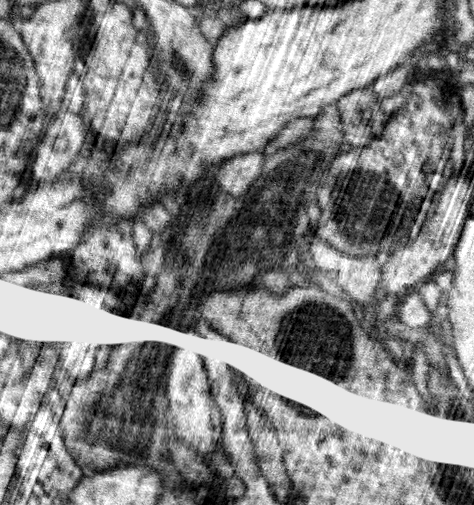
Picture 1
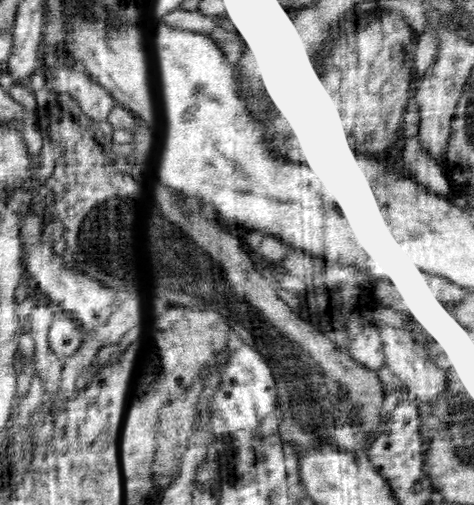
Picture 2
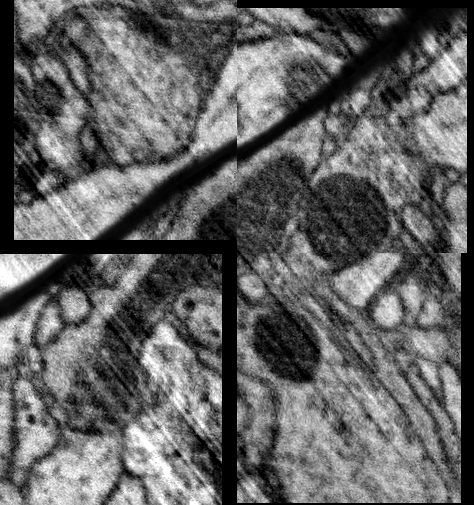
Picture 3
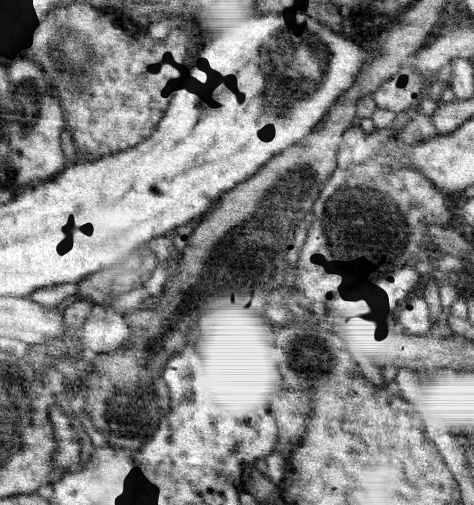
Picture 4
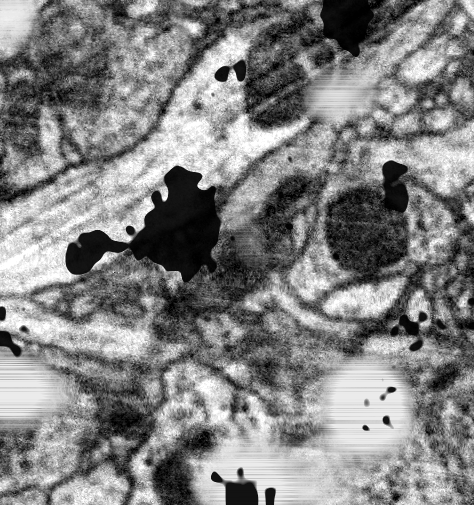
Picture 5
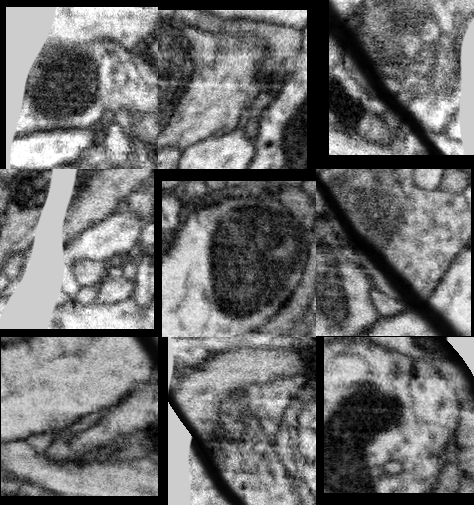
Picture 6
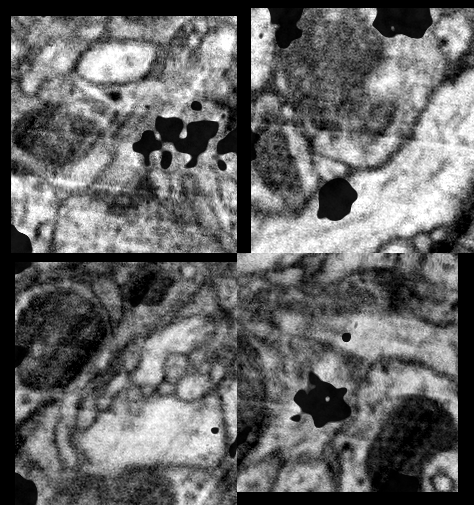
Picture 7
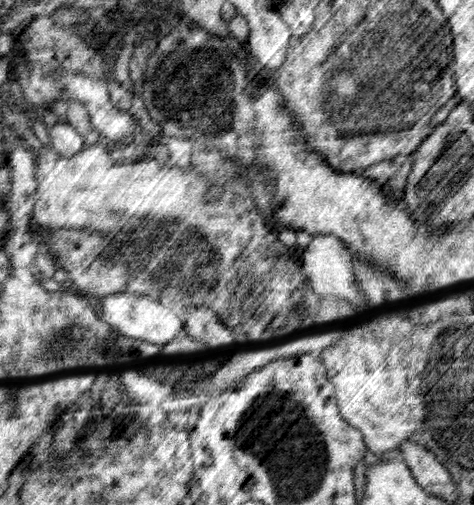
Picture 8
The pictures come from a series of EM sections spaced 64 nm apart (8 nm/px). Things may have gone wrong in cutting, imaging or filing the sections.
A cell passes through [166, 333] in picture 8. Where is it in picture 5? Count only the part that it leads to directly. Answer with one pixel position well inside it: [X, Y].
[371, 301]

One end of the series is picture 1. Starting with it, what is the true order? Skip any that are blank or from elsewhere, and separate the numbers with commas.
1, 2, 3, 4, 5, 6, 7, 8

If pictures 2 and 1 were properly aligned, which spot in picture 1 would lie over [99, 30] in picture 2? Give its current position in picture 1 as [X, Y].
[388, 10]

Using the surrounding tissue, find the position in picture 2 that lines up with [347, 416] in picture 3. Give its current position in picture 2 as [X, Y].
[105, 436]

